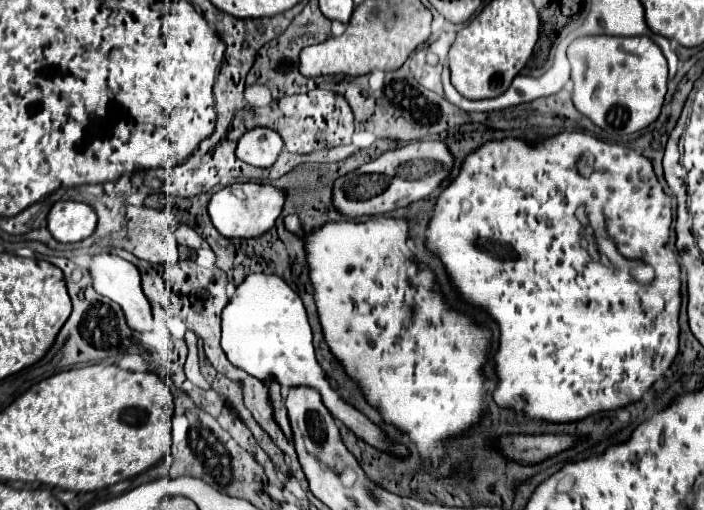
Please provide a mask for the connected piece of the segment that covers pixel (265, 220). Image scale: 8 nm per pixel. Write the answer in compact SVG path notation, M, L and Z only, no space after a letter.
M255 182L231 184L213 194L213 198L209 200L209 216L213 226L225 238L257 238L275 226L277 218L283 212L285 198L287 198L285 190L271 184L255 184Z

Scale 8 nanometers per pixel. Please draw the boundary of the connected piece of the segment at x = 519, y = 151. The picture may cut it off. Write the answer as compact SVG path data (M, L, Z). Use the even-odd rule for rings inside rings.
M563 132L553 138L541 140L535 146L525 144L523 140L517 140L517 138L507 138L501 142L495 140L495 142L483 144L481 148L477 148L475 152L471 152L467 156L459 176L451 182L451 186L447 190L441 192L441 196L435 202L431 222L429 222L427 246L445 264L457 292L473 306L481 306L483 310L487 310L497 320L497 324L501 328L501 346L499 346L499 352L493 356L497 362L497 376L499 376L499 386L493 392L493 398L497 404L511 404L511 402L517 402L519 398L523 398L527 402L525 414L529 418L541 418L541 420L549 420L549 422L573 422L573 420L581 420L593 412L613 410L613 408L619 408L619 406L639 400L643 396L643 392L671 366L671 362L677 356L677 348L679 348L679 322L677 320L679 320L679 308L681 308L681 294L679 294L681 270L675 262L673 252L665 246L669 240L669 228L671 228L671 220L673 220L669 206L671 206L671 198L663 192L661 184L657 182L657 178L653 174L653 166L645 156L619 144L609 144L593 138L593 135L587 132ZM583 154L593 156L595 174L589 174L589 176L579 174L577 164L579 164L579 158L583 158ZM581 204L585 206L585 214L589 218L589 226L593 228L599 252L603 256L607 256L613 266L619 266L619 270L627 268L627 272L629 272L629 266L625 266L625 264L645 262L655 268L655 280L649 288L641 288L639 284L633 282L633 278L629 274L619 274L617 268L611 268L611 272L597 272L597 262L593 262L589 252L583 246L579 246L581 238L579 238L579 220L575 216L575 210Z

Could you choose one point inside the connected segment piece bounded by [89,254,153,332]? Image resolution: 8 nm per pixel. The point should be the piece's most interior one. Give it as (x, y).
(113, 277)

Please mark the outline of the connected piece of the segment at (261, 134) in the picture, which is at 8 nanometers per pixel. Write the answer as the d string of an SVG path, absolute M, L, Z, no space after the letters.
M253 128L241 136L237 158L259 168L269 168L283 148L281 136L271 128Z

